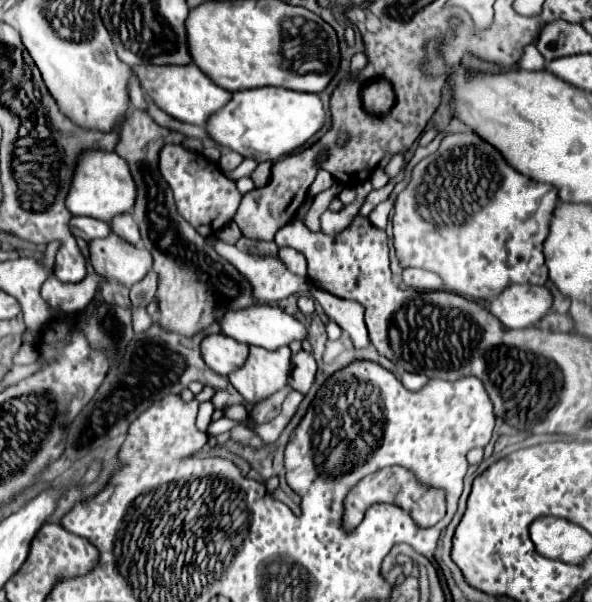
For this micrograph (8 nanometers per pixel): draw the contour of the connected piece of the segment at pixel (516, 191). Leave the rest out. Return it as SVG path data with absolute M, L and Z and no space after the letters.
M473 132L449 134L435 154L423 158L413 170L407 188L397 196L393 212L393 246L403 268L415 266L441 276L449 292L473 300L499 296L511 284L545 284L547 266L543 242L549 218L557 204L557 188L535 182L513 170L505 158Z

